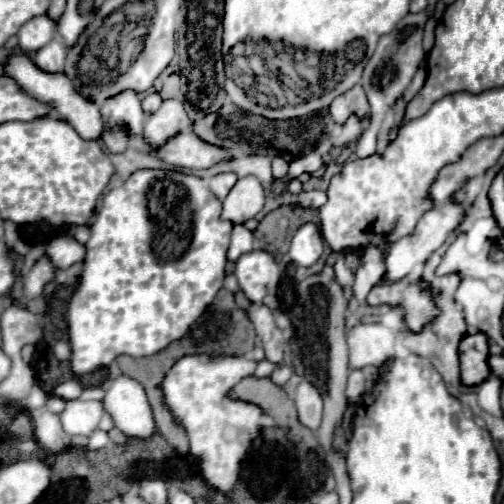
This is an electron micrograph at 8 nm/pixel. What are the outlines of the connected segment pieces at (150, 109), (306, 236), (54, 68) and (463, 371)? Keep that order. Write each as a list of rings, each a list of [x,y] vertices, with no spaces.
[[[152,92],[142,100],[142,108],[144,108],[146,114],[154,114],[160,108],[160,104],[162,104],[162,98],[160,98],[158,92]]]
[[[308,222],[298,228],[290,242],[290,260],[300,266],[312,266],[324,250],[324,240],[316,224]]]
[[[50,42],[34,54],[34,64],[44,72],[62,72],[66,60],[66,50],[58,42]]]
[[[466,334],[458,346],[460,380],[464,386],[476,386],[490,376],[488,368],[488,338],[478,334]]]

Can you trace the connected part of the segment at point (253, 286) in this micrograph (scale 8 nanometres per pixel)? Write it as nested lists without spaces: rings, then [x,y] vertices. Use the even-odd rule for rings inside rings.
[[[254,250],[238,258],[238,284],[250,302],[260,302],[268,292],[278,288],[280,266],[264,250]]]

